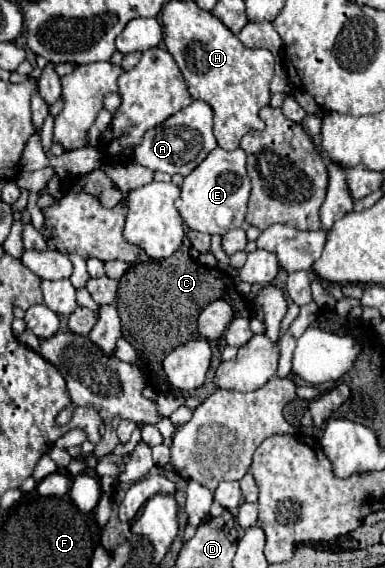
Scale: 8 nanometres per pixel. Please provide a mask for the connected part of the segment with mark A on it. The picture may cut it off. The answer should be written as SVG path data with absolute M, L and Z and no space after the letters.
M193 100L187 108L175 112L157 128L145 132L141 142L133 148L133 156L129 160L153 172L187 176L207 158L213 148L217 148L217 140L213 136L213 110L203 100Z

